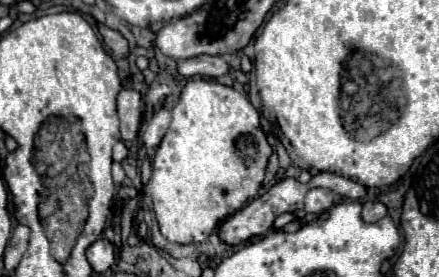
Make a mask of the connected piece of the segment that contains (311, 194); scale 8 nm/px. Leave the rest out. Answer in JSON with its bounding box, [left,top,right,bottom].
[304,189,334,213]

